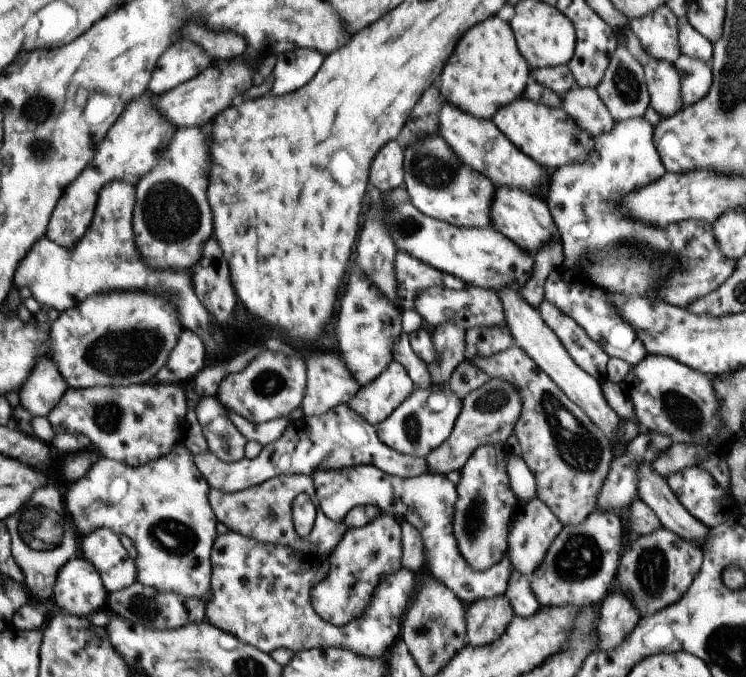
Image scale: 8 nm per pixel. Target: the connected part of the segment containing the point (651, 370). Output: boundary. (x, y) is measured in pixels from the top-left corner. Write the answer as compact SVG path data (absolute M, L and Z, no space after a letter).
M647 355L630 367L619 386L629 398L642 430L667 436L671 443L701 444L721 431L721 418L717 416L719 400L713 394L711 378L711 375L695 372L672 358Z

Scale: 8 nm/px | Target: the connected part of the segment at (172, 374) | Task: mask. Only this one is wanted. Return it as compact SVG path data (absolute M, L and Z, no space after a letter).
M181 329L177 344L169 353L165 366L155 374L153 381L163 384L183 384L185 380L191 380L197 370L203 368L203 356L205 348L201 344L201 338L187 329Z

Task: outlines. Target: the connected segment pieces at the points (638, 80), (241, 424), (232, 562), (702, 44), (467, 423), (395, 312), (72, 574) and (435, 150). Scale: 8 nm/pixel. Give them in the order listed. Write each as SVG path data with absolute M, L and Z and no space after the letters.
M616 33L616 48L609 59L605 72L594 88L599 100L605 105L606 110L614 121L629 120L630 118L643 117L645 108L649 106L648 92L644 81L641 64L627 52L623 44L623 36Z
M227 411L227 418L231 420L233 426L239 431L239 434L246 438L246 440L257 442L261 446L265 444L271 444L277 440L278 436L281 436L289 424L289 418L284 417L281 419L270 420L269 422L264 422L263 424L253 424L246 421L245 418L241 418L235 412Z
M229 530L215 536L210 552L211 598L204 608L204 620L264 653L276 648L287 648L294 653L317 647L339 647L367 658L385 657L400 636L401 620L418 587L414 580L415 572L401 567L395 574L385 576L377 582L373 590L373 600L369 600L369 606L361 616L352 618L345 626L340 627L319 618L309 604L309 590L329 572L327 559L308 557L288 546L260 543L254 538Z
M686 16L677 18L677 38L681 55L703 60L707 66L712 61L712 44L689 24Z
M492 378L480 384L475 390L464 393L461 397L459 414L455 419L449 436L437 448L424 456L427 473L445 475L459 471L477 446L483 444L504 444L507 436L519 418L521 398L517 390L505 380Z
M355 264L349 273L349 282L339 300L335 338L345 368L361 387L370 384L393 361L391 348L394 348L395 340L403 333L400 326L401 312L373 284L367 282L363 272Z
M77 556L57 571L51 598L69 615L89 618L94 612L105 609L107 592L93 564Z
M436 134L423 136L419 142L402 147L403 187L408 201L425 216L463 227L491 226L491 204L495 187L480 172L465 166Z

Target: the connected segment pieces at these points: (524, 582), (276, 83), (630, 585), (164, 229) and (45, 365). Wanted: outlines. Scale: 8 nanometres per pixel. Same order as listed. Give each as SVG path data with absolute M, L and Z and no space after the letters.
M512 569L509 572L509 580L507 580L504 595L509 600L515 616L525 618L533 616L539 610L539 603L531 592L528 578L517 574Z
M297 48L293 52L279 54L271 73L271 94L281 96L301 88L317 72L321 62L323 56L313 49Z
M661 527L639 536L626 546L622 545L615 578L619 582L619 590L631 602L639 618L645 618L677 602L687 592L699 572L701 561L700 546Z
M209 125L179 127L161 149L157 162L135 184L135 204L132 210L132 231L135 248L149 268L163 270L189 270L199 260L205 241L213 230L213 216L207 202L207 176L209 176Z
M39 358L37 364L33 364L25 384L19 388L18 404L29 410L31 416L45 418L55 408L65 390L67 384L51 359Z

